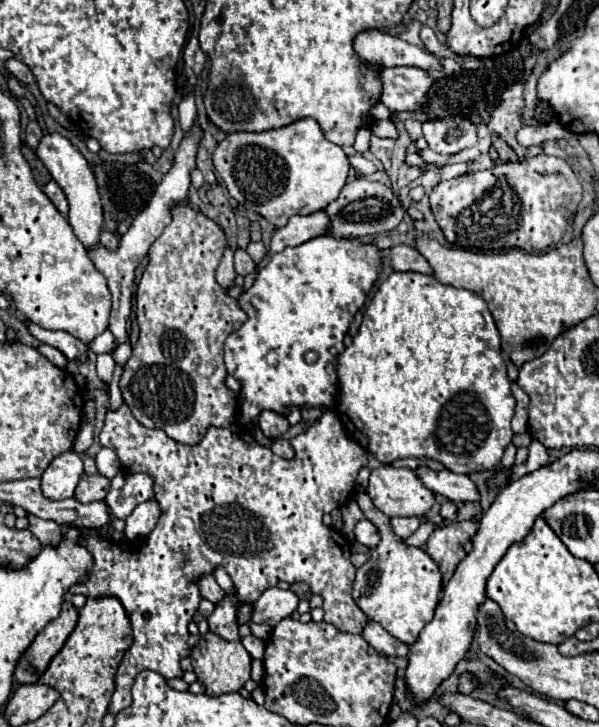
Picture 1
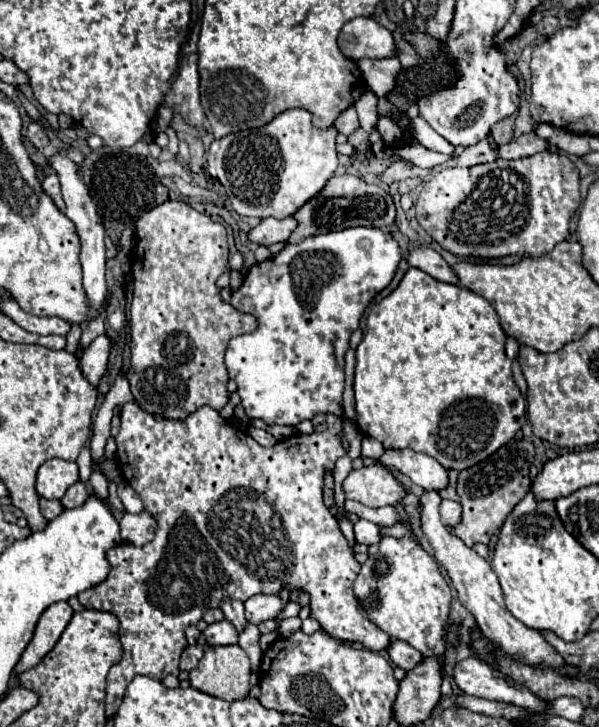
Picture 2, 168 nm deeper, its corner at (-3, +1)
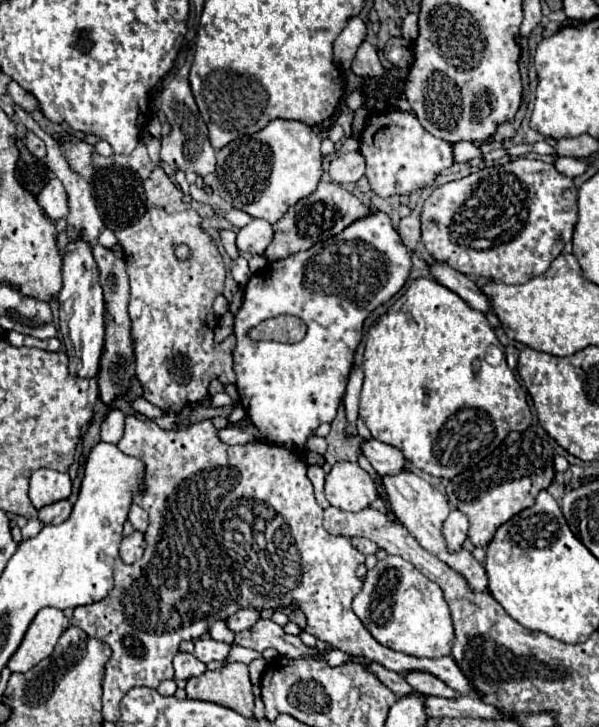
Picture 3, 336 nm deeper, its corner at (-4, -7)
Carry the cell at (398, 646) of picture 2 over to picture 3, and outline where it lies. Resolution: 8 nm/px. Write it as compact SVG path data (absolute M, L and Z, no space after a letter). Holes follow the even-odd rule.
M410 672L410 674L406 674L406 680L420 694L432 694L432 696L440 696L440 698L458 698L460 696L450 686L446 686L442 680L438 680L432 674L426 674L426 672Z

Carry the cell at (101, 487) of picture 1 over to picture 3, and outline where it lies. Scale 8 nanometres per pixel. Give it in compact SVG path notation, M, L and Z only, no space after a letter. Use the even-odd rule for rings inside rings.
M60 500L50 506L44 506L38 510L38 520L42 524L60 524L64 522L72 512L72 502L70 500Z

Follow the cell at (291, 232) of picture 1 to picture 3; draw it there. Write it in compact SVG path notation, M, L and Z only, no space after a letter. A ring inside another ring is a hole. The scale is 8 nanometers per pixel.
M252 220L248 226L240 228L238 234L236 234L236 246L238 250L244 254L264 254L266 246L270 244L274 236L274 230L268 222L262 222L262 220Z

